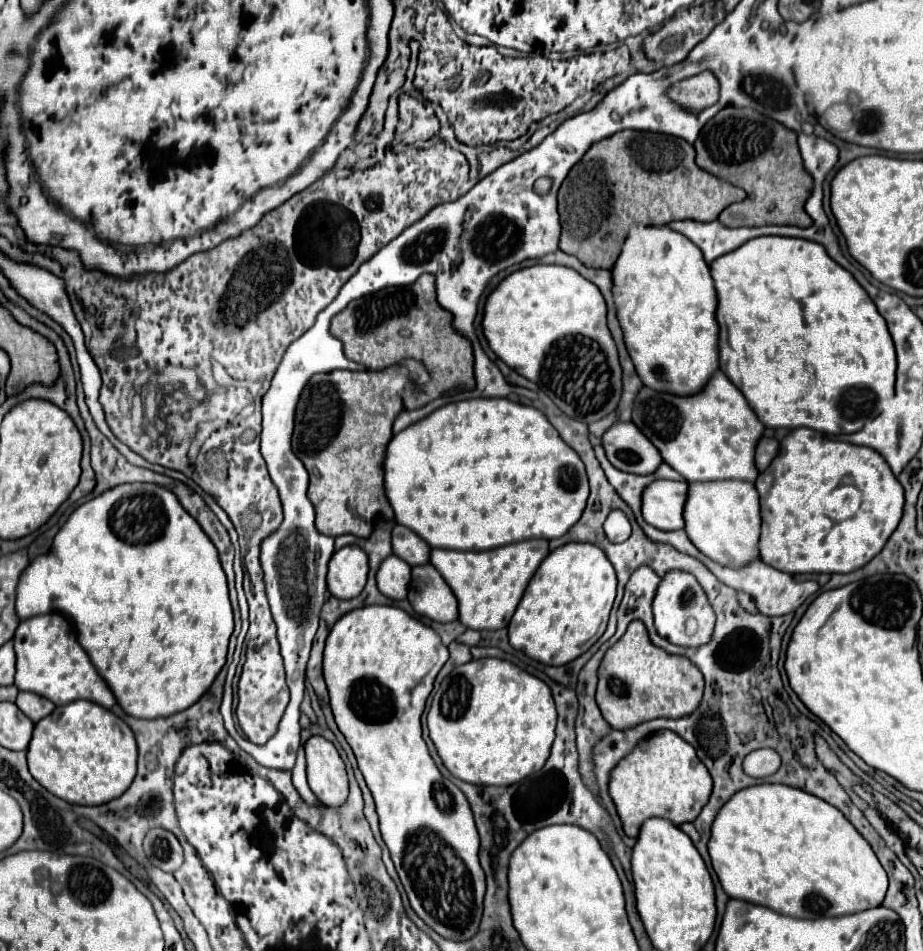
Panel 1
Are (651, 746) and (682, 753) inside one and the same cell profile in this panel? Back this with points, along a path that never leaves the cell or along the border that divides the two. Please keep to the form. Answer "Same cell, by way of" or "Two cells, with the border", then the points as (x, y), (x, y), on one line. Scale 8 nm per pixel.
Same cell, by way of (667, 746)

